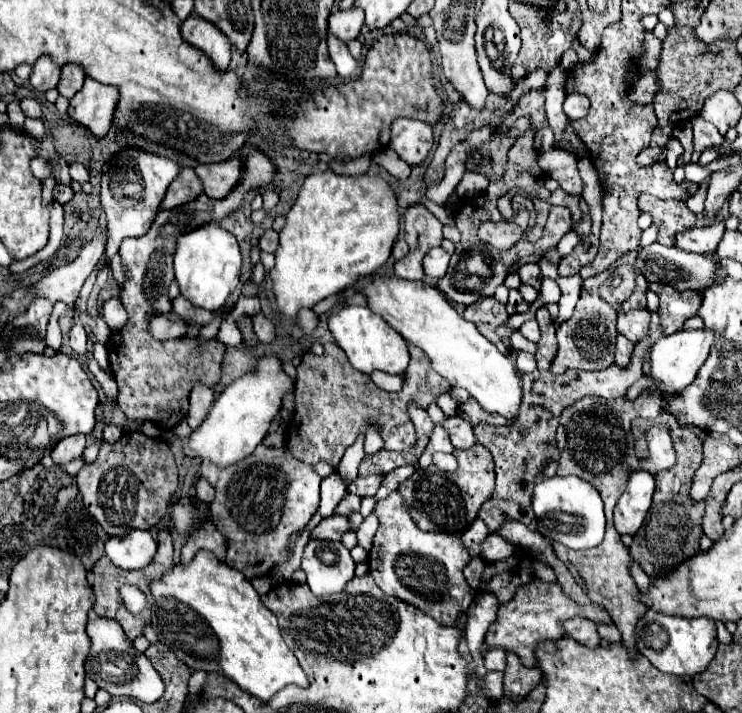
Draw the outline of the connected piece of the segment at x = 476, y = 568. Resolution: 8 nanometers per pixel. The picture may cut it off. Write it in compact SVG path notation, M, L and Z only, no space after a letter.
M473 557L471 563L465 567L465 579L475 591L479 589L479 583L481 583L481 569L485 569L485 563L479 557Z

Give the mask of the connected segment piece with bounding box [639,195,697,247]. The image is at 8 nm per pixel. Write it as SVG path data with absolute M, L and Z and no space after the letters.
M641 195L639 209L653 217L653 223L659 227L657 243L665 247L675 247L675 235L697 223L695 213L691 213L683 201L661 201L651 195Z

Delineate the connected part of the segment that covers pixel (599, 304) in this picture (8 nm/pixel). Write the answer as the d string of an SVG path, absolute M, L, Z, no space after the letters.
M613 263L611 269L607 269L605 273L583 281L581 297L579 297L579 301L575 305L573 315L565 323L561 323L557 327L559 351L557 351L555 359L553 359L553 367L551 367L553 373L565 373L567 369L601 371L601 369L607 369L609 365L613 365L617 311L613 307L609 307L609 303L605 303L599 297L599 285L613 273L613 267L617 267L617 263Z

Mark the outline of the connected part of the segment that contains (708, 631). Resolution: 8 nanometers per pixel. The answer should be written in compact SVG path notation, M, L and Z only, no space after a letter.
M647 611L637 623L637 649L645 655L653 667L671 675L697 675L707 669L717 651L717 629L709 617L683 619L671 617L657 611Z

